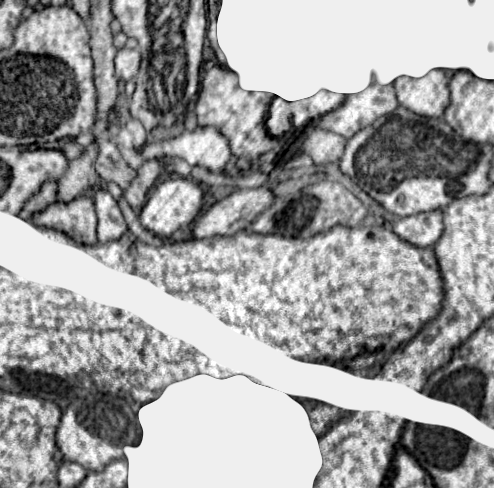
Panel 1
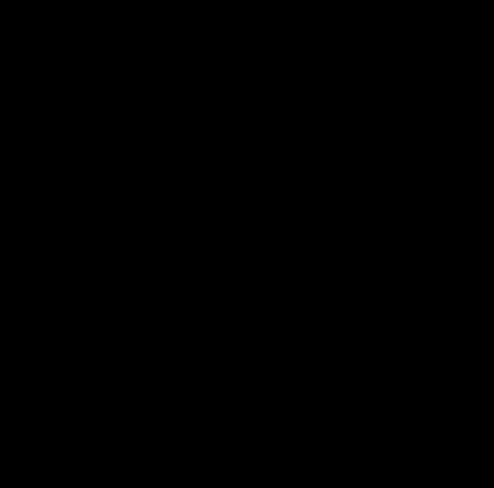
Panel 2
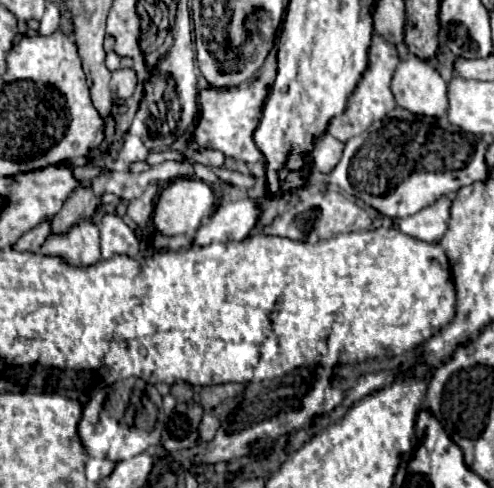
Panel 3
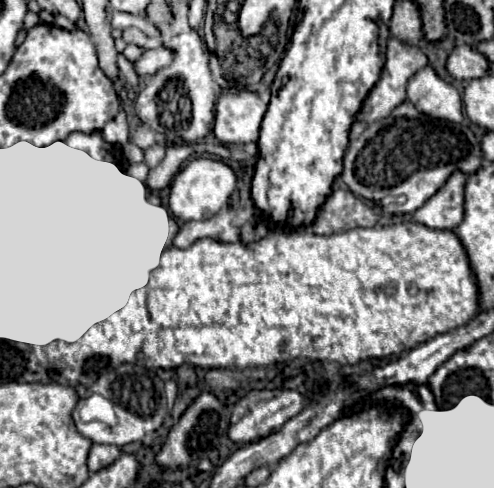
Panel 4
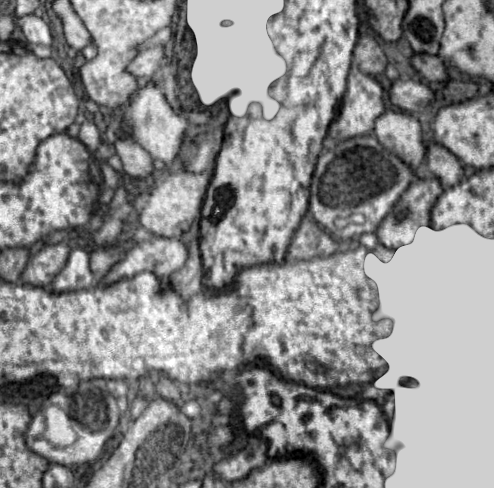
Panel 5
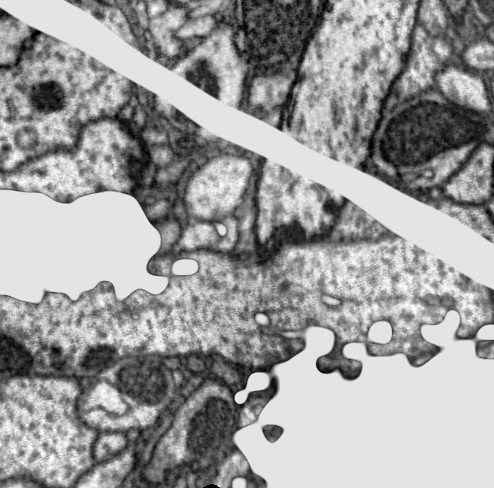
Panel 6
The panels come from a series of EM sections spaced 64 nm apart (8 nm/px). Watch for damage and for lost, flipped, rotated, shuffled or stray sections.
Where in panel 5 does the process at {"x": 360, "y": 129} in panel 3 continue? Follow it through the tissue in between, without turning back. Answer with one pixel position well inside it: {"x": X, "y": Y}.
{"x": 363, "y": 104}

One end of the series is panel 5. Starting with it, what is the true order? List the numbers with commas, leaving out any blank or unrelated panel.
5, 6, 4, 3, 1

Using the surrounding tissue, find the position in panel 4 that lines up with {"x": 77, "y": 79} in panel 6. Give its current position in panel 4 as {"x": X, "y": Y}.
{"x": 64, "y": 84}

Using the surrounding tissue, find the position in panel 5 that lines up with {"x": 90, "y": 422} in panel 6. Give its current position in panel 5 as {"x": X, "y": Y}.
{"x": 38, "y": 451}

